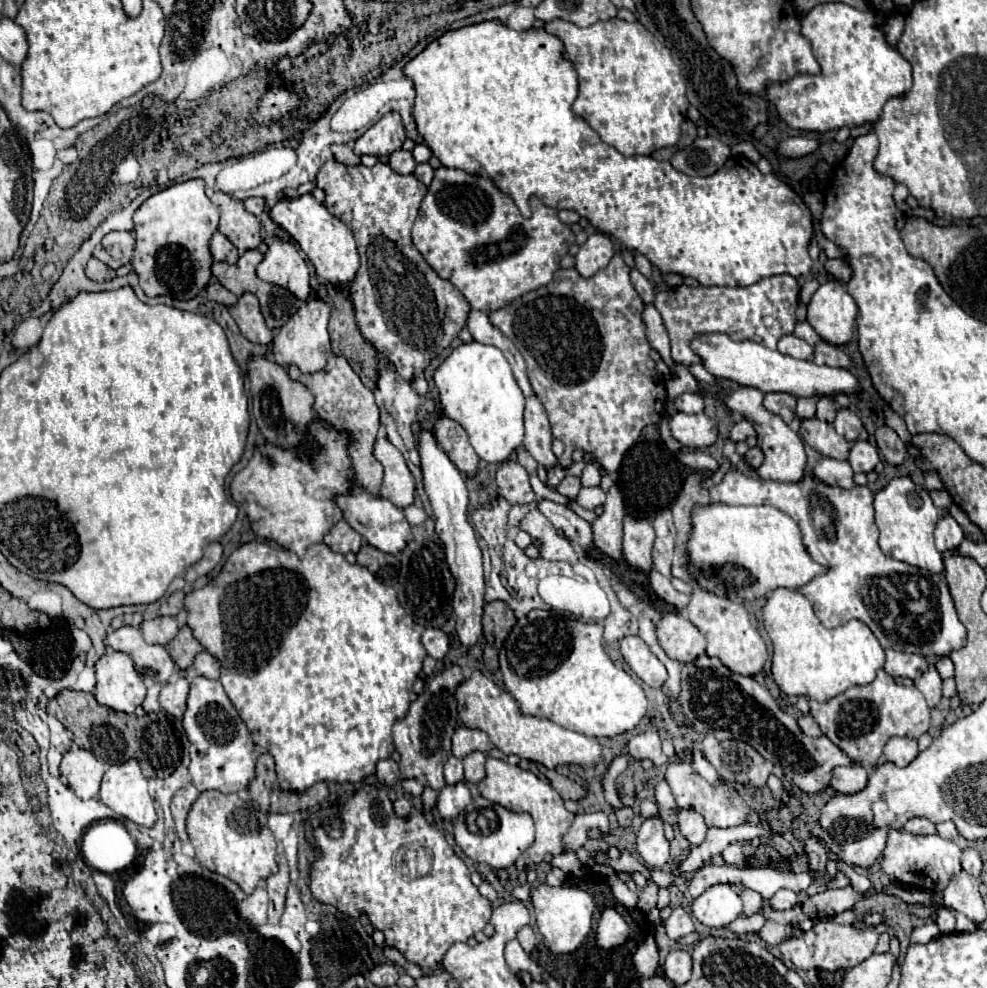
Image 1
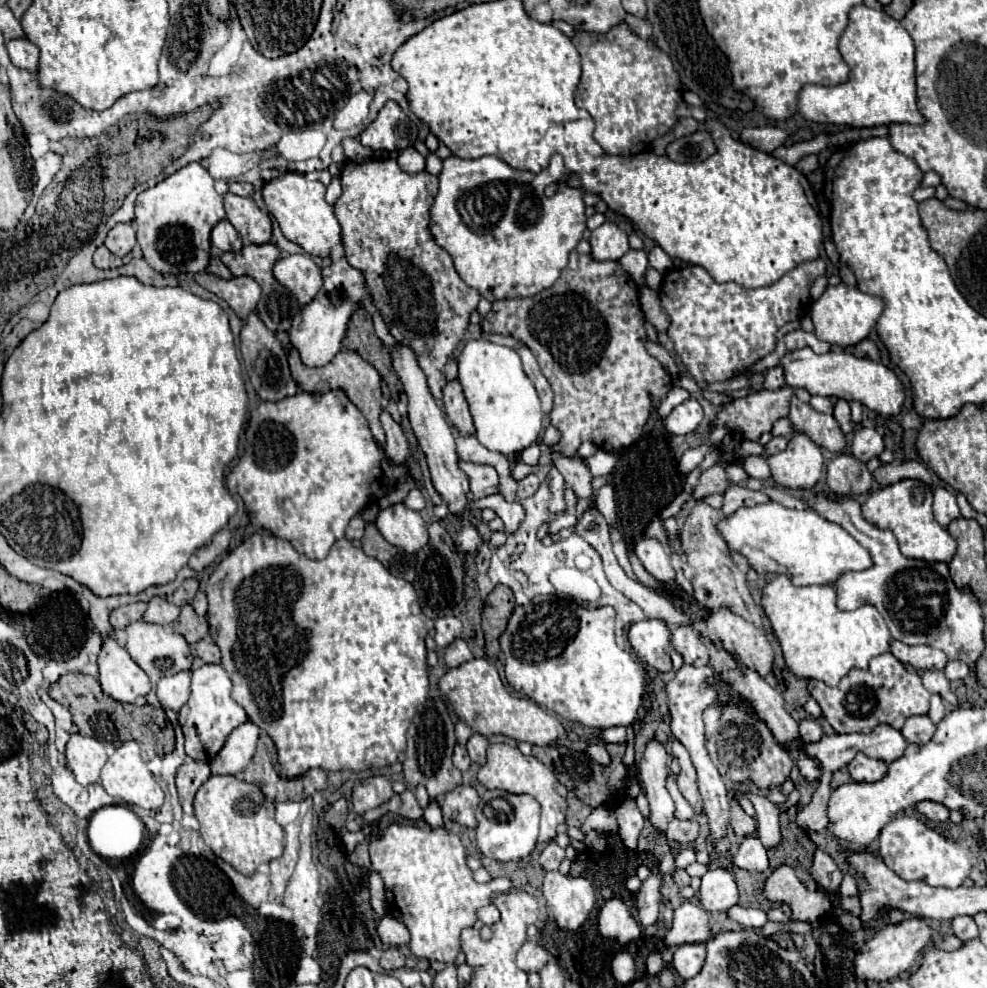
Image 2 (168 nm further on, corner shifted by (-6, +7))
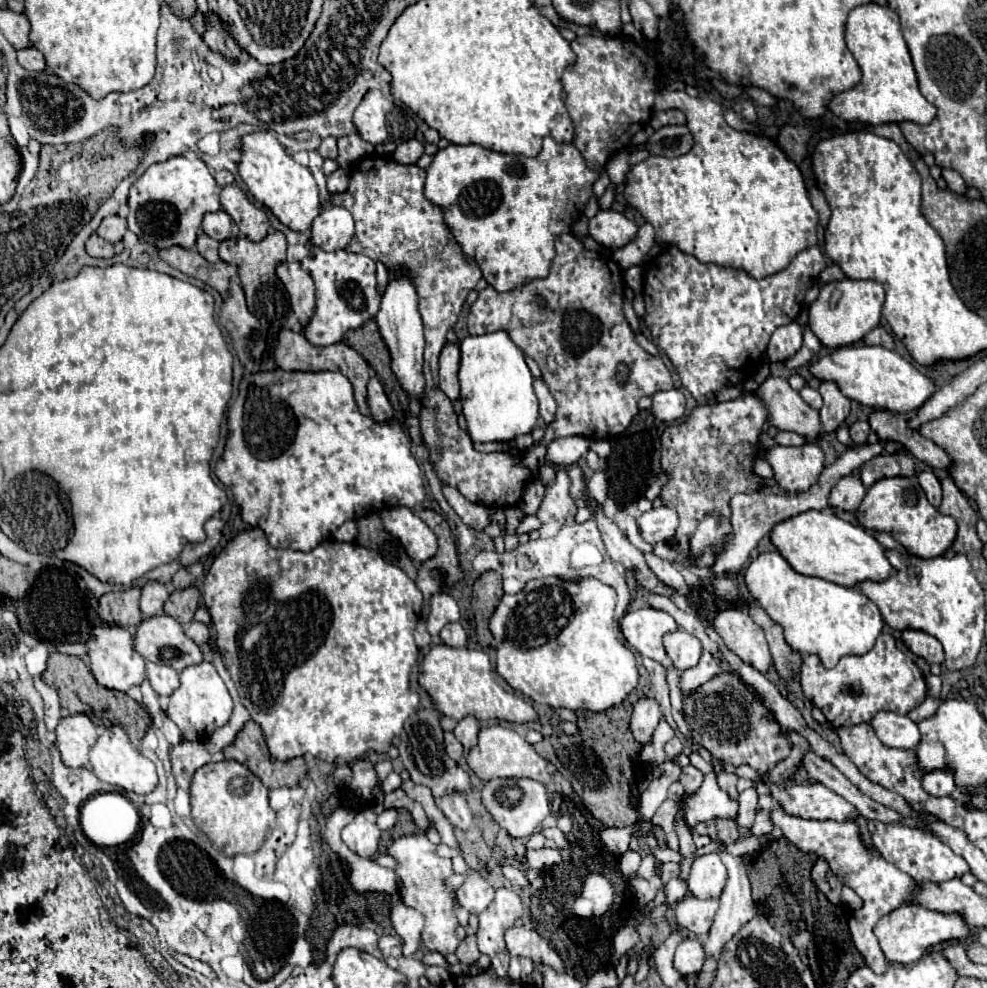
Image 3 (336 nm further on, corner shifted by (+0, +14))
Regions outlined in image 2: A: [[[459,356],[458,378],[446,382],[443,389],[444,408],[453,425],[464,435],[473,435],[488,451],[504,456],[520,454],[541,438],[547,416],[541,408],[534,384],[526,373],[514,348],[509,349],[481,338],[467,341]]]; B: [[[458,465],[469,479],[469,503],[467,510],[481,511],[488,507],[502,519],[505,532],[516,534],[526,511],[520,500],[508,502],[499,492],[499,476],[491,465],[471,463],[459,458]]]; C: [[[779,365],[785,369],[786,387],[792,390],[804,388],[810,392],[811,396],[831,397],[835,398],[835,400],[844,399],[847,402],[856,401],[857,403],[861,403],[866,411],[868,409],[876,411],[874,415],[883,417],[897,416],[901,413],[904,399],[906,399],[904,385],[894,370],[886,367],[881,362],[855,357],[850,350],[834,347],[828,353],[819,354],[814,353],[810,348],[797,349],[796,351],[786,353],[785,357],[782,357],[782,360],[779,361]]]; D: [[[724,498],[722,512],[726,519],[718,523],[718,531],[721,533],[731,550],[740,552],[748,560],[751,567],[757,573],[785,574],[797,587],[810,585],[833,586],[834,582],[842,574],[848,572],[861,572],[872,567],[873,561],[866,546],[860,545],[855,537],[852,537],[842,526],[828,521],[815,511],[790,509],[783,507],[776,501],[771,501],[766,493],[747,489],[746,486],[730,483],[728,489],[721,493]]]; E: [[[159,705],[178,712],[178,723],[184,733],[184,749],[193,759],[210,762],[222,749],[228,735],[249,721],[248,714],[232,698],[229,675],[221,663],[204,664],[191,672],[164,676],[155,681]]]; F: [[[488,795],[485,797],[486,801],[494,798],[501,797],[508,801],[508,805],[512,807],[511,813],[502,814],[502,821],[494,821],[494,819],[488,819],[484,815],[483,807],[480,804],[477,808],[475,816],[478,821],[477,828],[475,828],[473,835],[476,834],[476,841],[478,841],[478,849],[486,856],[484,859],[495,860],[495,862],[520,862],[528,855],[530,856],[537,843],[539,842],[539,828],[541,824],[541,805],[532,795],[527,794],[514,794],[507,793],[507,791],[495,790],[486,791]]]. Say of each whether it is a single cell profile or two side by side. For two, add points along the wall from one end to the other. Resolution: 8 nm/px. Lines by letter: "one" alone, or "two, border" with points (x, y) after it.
A: two, border (457, 378), (467, 401), (475, 433)
B: two, border (499, 492), (484, 496), (469, 500)
C: one
D: two, border (771, 501), (761, 502), (754, 506), (741, 506), (727, 516)
E: two, border (191, 672), (190, 692), (178, 712)
F: one

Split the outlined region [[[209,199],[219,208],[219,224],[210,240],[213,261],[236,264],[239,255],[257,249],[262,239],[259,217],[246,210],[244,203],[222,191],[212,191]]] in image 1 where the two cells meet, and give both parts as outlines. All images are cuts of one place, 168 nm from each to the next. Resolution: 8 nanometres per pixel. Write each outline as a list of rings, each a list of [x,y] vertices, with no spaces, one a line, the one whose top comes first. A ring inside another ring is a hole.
[[[212,191],[209,199],[220,211],[217,231],[234,244],[239,255],[260,246],[263,227],[259,217],[248,212],[241,200],[222,191]]]
[[[216,231],[210,240],[210,253],[213,261],[225,262],[225,264],[236,264],[239,260],[238,249],[220,231]]]

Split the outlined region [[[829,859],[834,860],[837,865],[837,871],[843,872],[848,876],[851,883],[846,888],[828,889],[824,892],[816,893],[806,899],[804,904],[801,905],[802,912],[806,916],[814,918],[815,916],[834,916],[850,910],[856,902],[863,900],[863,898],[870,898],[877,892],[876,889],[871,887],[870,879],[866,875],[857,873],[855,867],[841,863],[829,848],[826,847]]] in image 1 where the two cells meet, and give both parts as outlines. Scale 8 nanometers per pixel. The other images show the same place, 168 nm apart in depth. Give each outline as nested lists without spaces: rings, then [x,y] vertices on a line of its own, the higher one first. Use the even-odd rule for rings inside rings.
[[[826,847],[827,855],[829,856],[829,859],[834,860],[837,865],[837,871],[843,872],[843,874],[846,874],[848,876],[849,881],[855,889],[857,889],[858,892],[862,891],[862,893],[868,892],[868,889],[871,888],[870,879],[866,877],[866,875],[857,873],[855,871],[855,867],[846,865],[845,863],[841,863],[840,859],[837,859],[837,856],[835,856],[829,848]]]
[[[852,885],[846,888],[828,889],[824,892],[816,893],[806,899],[801,905],[802,912],[806,916],[814,918],[815,916],[834,916],[850,910],[856,902],[863,898],[870,898],[876,894],[876,889],[871,887],[868,892],[858,892]]]

